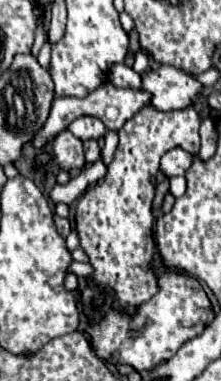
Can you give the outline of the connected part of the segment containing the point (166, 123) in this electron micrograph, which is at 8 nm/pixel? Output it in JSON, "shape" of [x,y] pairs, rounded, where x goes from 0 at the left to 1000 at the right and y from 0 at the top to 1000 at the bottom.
{"shape":[[[683,276],[602,302],[538,339],[538,381],[520,412],[457,480],[412,486],[348,533],[339,601],[367,654],[394,664],[421,717],[403,748],[484,748],[520,764],[520,816],[611,827],[620,806],[674,790],[710,764],[710,717],[683,706],[701,669],[692,633],[692,559],[701,459],[719,454],[719,417],[783,386],[855,386],[900,396],[910,307],[873,278],[819,289],[719,291]]]}

